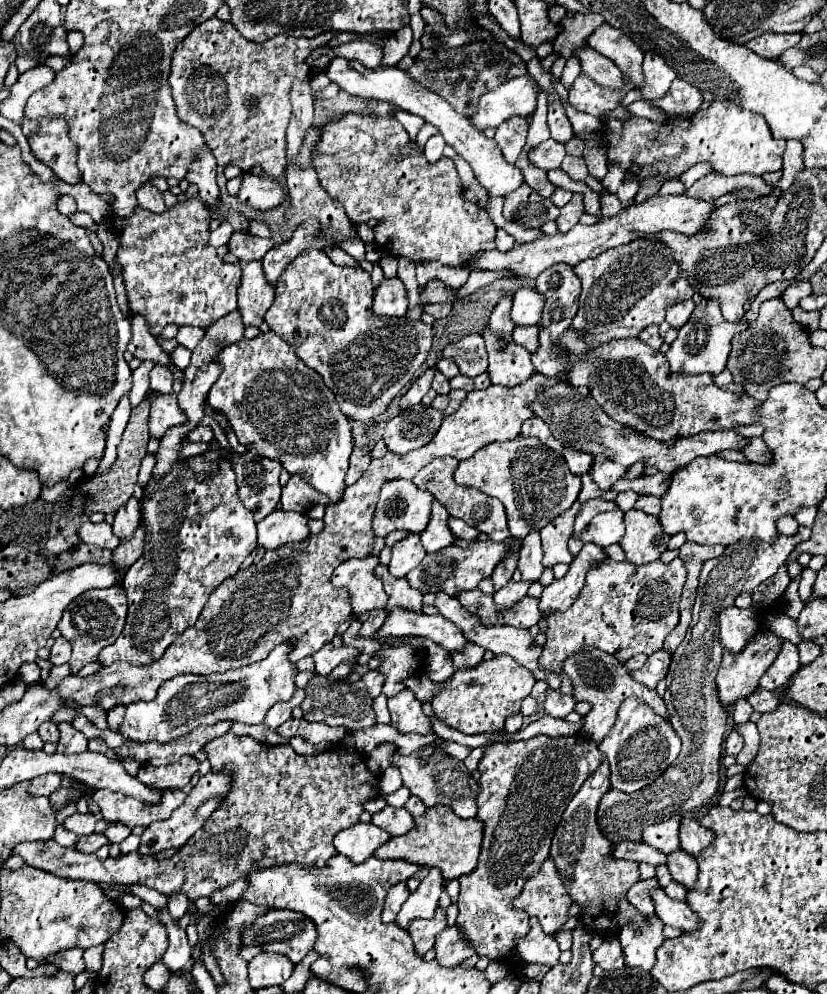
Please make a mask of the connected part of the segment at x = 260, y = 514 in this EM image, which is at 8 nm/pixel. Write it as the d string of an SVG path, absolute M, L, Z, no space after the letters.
M243 454L237 456L235 474L239 486L239 500L247 510L253 512L255 522L263 520L281 498L279 474L283 466L277 460L267 460L263 456Z

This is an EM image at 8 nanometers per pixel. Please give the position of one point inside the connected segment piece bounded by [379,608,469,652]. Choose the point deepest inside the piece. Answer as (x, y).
(403, 623)

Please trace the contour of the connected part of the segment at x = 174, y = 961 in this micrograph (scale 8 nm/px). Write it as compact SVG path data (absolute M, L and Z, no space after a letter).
M167 910L161 912L161 922L167 926L169 932L169 948L163 954L165 968L175 976L191 976L193 958L191 958L191 948L185 930L177 928L177 922L169 916Z

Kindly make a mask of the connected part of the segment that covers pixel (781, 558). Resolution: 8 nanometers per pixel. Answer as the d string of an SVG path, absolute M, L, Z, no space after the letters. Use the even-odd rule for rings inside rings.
M801 526L795 536L779 536L775 544L743 540L727 546L721 556L711 558L703 564L693 604L693 620L689 624L685 640L681 642L677 652L673 652L669 674L665 678L667 692L663 696L673 718L673 730L683 740L683 750L653 784L633 794L625 794L617 788L609 788L609 792L605 792L605 798L601 798L601 804L597 808L597 824L601 828L601 834L605 834L611 844L617 844L621 840L641 842L643 826L667 820L675 812L687 814L703 806L717 792L721 744L727 726L727 714L725 708L719 704L715 688L715 676L723 656L723 648L719 644L719 614L721 610L731 606L739 594L751 592L763 580L771 578L777 568L787 560L791 550L810 537L811 528ZM635 820L643 820L643 824L635 828Z

